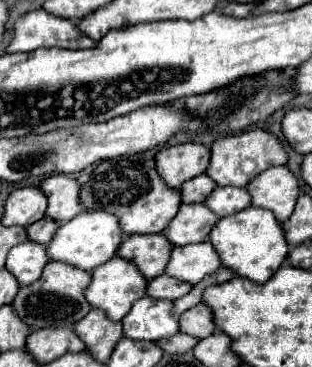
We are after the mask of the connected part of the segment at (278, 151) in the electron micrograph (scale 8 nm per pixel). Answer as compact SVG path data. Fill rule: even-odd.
M249 129L239 135L225 135L219 137L211 145L211 165L207 169L207 175L217 181L217 185L233 185L233 187L245 187L255 179L259 173L263 173L269 167L287 165L289 153L285 145L265 129Z

